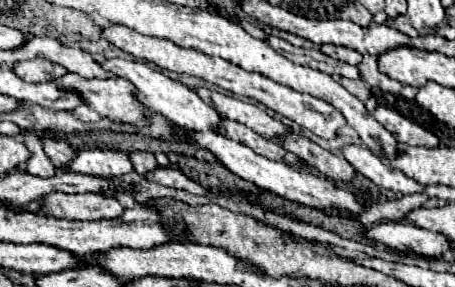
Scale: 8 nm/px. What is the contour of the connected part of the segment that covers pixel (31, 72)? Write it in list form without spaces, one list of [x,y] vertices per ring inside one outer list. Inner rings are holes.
[[[35,57],[35,59],[29,59],[29,61],[13,63],[13,73],[17,77],[21,77],[23,81],[27,81],[27,83],[47,83],[47,81],[53,81],[57,77],[67,75],[69,71],[63,69],[57,63]]]

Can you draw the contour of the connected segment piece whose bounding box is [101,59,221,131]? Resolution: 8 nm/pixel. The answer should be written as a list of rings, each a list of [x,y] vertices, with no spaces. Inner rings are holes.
[[[105,59],[105,61],[101,61],[101,65],[107,71],[113,71],[117,77],[129,79],[137,87],[137,91],[139,91],[137,97],[145,103],[145,107],[165,115],[171,123],[191,129],[191,131],[219,131],[219,127],[221,127],[219,113],[213,107],[209,107],[193,89],[185,87],[179,81],[169,79],[159,69],[153,69],[151,65],[141,63],[141,61],[127,61],[127,59]]]

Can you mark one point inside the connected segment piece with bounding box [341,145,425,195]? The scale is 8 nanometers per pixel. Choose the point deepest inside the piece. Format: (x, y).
(380, 172)

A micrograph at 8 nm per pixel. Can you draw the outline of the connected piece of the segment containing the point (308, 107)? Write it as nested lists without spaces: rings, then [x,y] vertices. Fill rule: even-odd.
[[[109,25],[101,31],[101,35],[113,43],[115,47],[139,57],[139,59],[147,59],[149,63],[155,63],[157,67],[161,69],[167,69],[167,71],[175,71],[175,73],[187,73],[187,75],[193,75],[193,77],[201,77],[221,89],[227,89],[235,95],[241,95],[241,97],[249,97],[253,101],[259,101],[263,103],[265,107],[273,109],[275,113],[299,123],[301,127],[313,131],[315,135],[331,141],[337,137],[337,131],[345,125],[345,117],[329,103],[317,99],[317,97],[311,97],[311,95],[305,95],[305,93],[299,93],[291,87],[285,87],[261,73],[249,73],[221,57],[211,57],[211,55],[205,55],[201,51],[195,51],[195,49],[183,49],[183,47],[177,47],[175,43],[169,43],[167,39],[153,39],[153,37],[147,37],[147,35],[141,35],[137,31],[129,31],[129,27],[121,27],[121,25]]]

